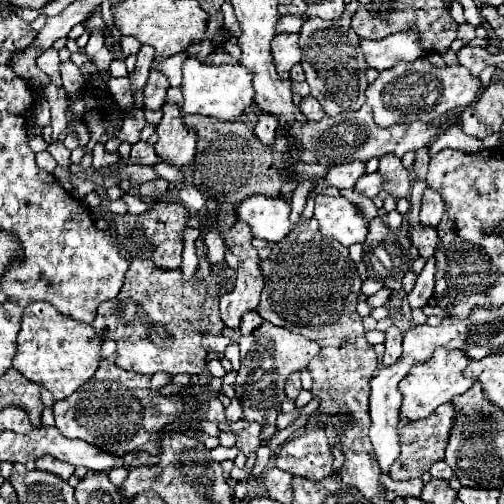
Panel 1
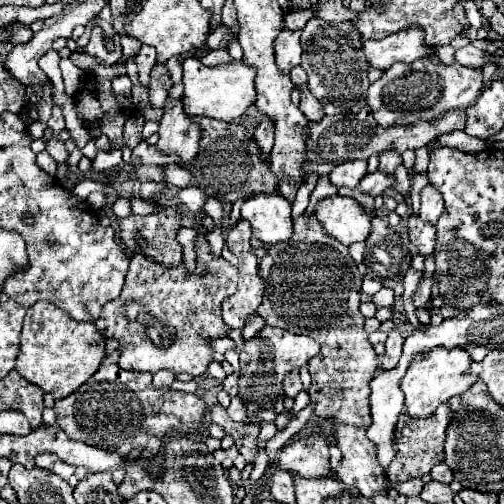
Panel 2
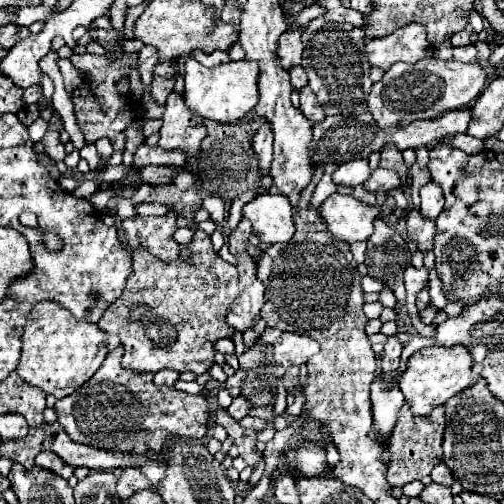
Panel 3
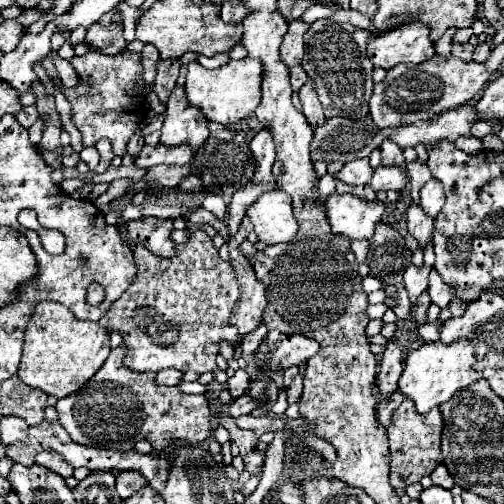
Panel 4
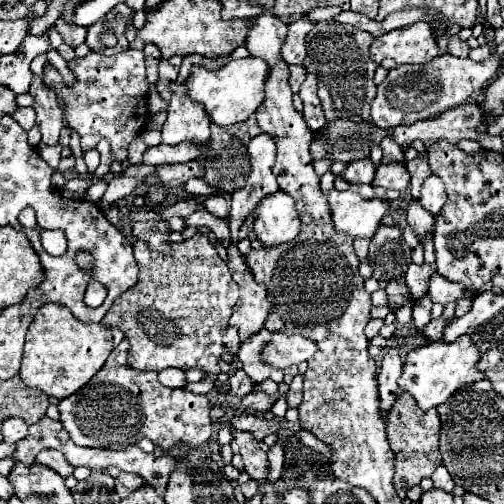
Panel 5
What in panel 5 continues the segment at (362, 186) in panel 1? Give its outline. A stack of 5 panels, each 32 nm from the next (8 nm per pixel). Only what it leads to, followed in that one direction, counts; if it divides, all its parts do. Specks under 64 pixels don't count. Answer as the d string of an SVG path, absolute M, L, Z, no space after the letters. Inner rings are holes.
M380 164L376 168L376 176L372 180L372 186L380 186L384 190L398 190L404 192L408 188L410 174L402 164Z

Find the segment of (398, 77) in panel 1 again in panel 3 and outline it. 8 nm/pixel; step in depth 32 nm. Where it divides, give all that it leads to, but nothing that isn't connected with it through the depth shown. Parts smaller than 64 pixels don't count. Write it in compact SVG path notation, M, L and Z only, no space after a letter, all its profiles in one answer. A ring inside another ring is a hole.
M424 58L416 64L396 62L380 82L372 84L368 108L380 128L408 126L414 120L432 120L448 110L470 108L486 86L486 72L480 64L462 64L458 60L442 62L440 58Z

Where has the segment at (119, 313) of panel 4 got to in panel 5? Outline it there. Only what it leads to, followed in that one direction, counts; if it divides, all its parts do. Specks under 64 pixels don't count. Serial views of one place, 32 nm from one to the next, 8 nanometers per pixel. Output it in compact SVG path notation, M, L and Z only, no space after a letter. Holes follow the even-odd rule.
M196 232L192 238L174 244L172 256L162 256L158 252L148 250L144 242L134 244L134 256L138 262L138 282L128 288L122 296L118 296L110 308L110 312L102 318L102 324L108 328L120 328L124 338L128 340L128 366L134 370L166 370L166 368L180 368L180 370L202 370L218 374L218 358L224 350L236 354L240 348L240 338L236 328L228 324L232 308L238 300L238 286L232 280L228 264L218 256L216 248L212 246L206 234Z

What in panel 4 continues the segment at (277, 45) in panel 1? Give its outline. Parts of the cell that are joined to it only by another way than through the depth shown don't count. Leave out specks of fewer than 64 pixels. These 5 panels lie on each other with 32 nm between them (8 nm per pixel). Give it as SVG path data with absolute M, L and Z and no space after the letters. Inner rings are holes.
M298 20L298 32L286 32L282 46L280 46L280 58L284 60L284 64L288 68L298 66L302 56L304 56L304 42L302 42L302 34L308 30L308 24Z

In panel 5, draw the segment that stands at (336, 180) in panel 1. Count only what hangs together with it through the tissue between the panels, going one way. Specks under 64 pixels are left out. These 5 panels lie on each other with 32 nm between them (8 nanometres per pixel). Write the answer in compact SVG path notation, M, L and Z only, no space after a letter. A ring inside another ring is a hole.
M362 158L362 160L354 160L346 166L346 170L342 172L344 180L350 184L370 184L374 178L376 168L372 166L370 158Z

